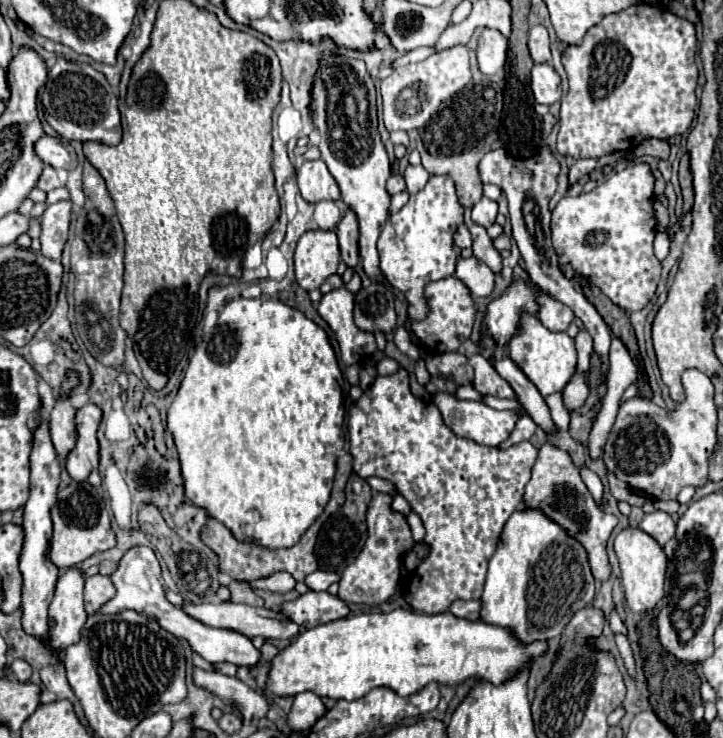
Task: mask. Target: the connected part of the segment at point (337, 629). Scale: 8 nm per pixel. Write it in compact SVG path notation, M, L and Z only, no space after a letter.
M394 610L388 614L358 614L326 622L302 632L286 648L282 648L272 658L272 668L268 672L266 688L282 698L294 698L300 692L314 692L318 696L328 696L334 700L358 700L366 696L374 686L386 686L398 692L400 696L410 696L422 690L428 682L436 680L438 684L456 686L466 678L484 678L492 684L500 684L514 676L518 670L526 668L530 660L544 654L546 642L534 642L530 646L514 638L506 628L470 622L452 616L450 612L442 614L420 614L414 610Z

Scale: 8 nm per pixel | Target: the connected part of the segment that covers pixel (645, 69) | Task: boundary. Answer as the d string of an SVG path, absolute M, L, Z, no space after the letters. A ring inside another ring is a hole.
M646 2L634 4L622 12L606 16L590 28L578 46L566 46L562 64L568 74L570 90L562 98L560 132L556 150L572 158L602 158L610 152L634 150L646 138L670 138L684 134L696 108L694 88L698 82L696 68L696 28L686 18L672 14L668 8L658 8Z

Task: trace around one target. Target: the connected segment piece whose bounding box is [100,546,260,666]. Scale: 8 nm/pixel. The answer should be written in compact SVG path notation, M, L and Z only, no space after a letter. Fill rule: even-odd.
M134 546L130 548L118 562L118 568L110 574L110 580L116 588L116 596L102 606L102 614L116 614L124 610L136 610L138 614L156 620L166 632L184 638L194 652L198 652L208 662L232 662L236 666L256 666L260 660L260 652L254 648L250 638L244 634L238 634L234 630L222 630L222 628L210 628L192 616L188 616L182 608L172 606L164 596L164 586L160 582L160 562L152 548L148 546Z

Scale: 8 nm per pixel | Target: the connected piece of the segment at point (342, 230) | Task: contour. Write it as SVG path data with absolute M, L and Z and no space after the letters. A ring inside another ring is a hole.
M348 210L338 226L338 240L340 240L340 252L342 262L350 268L356 268L360 262L358 254L358 220L352 210Z

